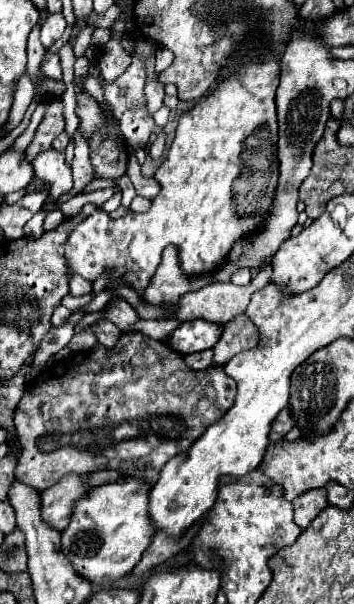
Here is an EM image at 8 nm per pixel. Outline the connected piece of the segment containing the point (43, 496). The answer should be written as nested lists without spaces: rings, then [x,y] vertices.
[[[66,475],[56,485],[44,489],[40,493],[40,511],[44,521],[48,521],[54,529],[64,531],[70,523],[70,509],[74,509],[78,497],[82,497],[88,487],[82,481],[82,475]]]

